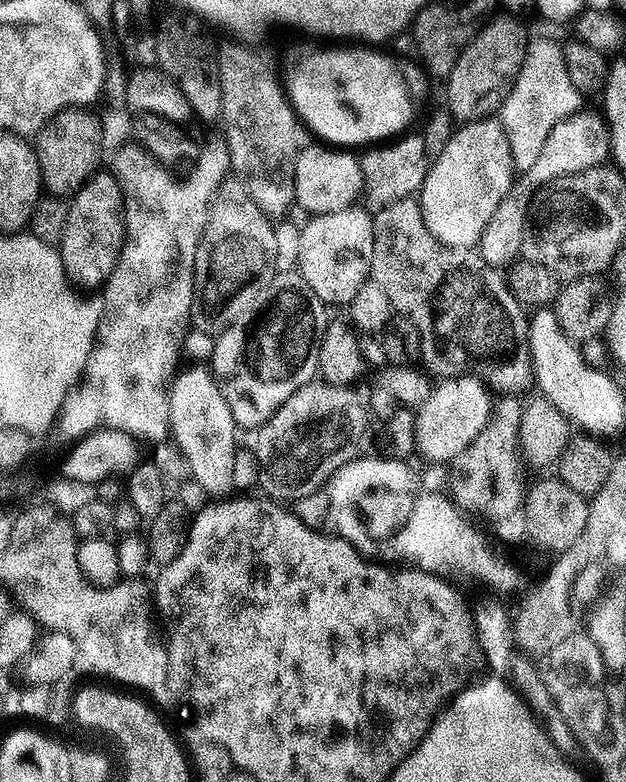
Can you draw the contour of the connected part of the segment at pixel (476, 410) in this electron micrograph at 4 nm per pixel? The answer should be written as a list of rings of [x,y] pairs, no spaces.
[[[456,374],[439,381],[430,398],[416,412],[416,447],[420,454],[428,460],[445,464],[455,460],[491,420],[494,400],[490,395],[487,383],[477,376]]]

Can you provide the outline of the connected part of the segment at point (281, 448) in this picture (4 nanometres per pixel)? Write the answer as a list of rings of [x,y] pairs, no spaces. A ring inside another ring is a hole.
[[[313,378],[306,386],[294,390],[294,394],[290,394],[290,398],[286,398],[286,402],[282,402],[282,406],[274,410],[272,417],[255,429],[255,483],[259,490],[261,488],[264,491],[261,493],[265,497],[277,502],[304,500],[312,495],[315,497],[338,469],[346,466],[351,460],[360,459],[365,451],[364,439],[368,436],[370,409],[365,397],[359,396],[356,390],[347,384],[328,384],[322,379]]]

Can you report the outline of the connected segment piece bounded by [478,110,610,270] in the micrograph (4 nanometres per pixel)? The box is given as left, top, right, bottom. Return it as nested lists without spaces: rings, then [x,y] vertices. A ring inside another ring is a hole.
[[[580,110],[564,121],[560,121],[546,138],[545,146],[542,147],[534,166],[513,179],[506,198],[502,198],[502,202],[498,202],[498,210],[490,214],[490,222],[486,222],[478,245],[482,259],[491,268],[497,270],[504,270],[507,264],[515,265],[522,250],[524,233],[528,231],[526,219],[528,207],[536,191],[551,180],[578,174],[582,170],[599,168],[609,159],[609,156],[608,125],[604,123],[603,115],[599,111]]]

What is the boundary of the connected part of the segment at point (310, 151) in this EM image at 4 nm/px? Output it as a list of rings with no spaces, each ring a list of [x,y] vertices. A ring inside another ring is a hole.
[[[319,143],[316,144],[310,145],[309,148],[308,145],[301,147],[298,158],[296,159],[296,165],[294,166],[294,190],[296,191],[295,203],[297,205],[301,204],[301,206],[304,207],[306,211],[308,211],[308,214],[311,214],[312,216],[321,216],[322,214],[330,214],[334,210],[346,210],[347,208],[353,207],[353,205],[359,201],[356,199],[361,199],[364,190],[364,179],[362,178],[362,170],[360,169],[359,159],[357,159],[355,155],[352,157],[351,154],[348,153],[351,151],[341,150],[336,146],[321,146]]]

